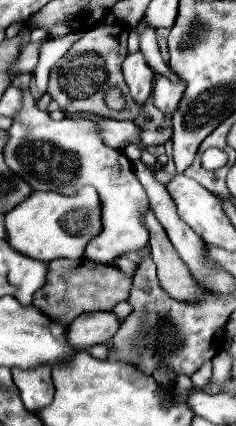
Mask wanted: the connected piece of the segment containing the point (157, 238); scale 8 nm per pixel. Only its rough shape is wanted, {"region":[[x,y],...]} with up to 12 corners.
{"region":[[148,210],[150,256],[172,298],[200,302],[204,292]]}

